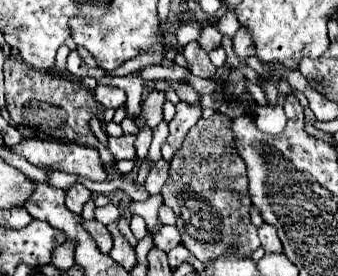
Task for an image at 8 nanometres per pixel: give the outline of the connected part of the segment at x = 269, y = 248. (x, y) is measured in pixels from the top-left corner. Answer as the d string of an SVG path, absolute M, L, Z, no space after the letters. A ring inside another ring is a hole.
M263 223L259 227L259 239L261 239L261 247L265 249L265 253L283 253L283 247L281 247L281 241L277 237L277 231L271 225Z

